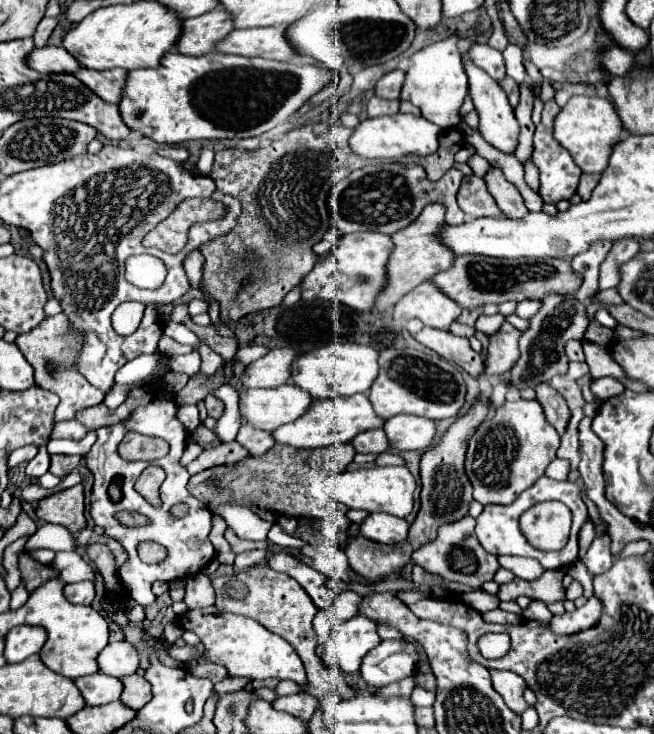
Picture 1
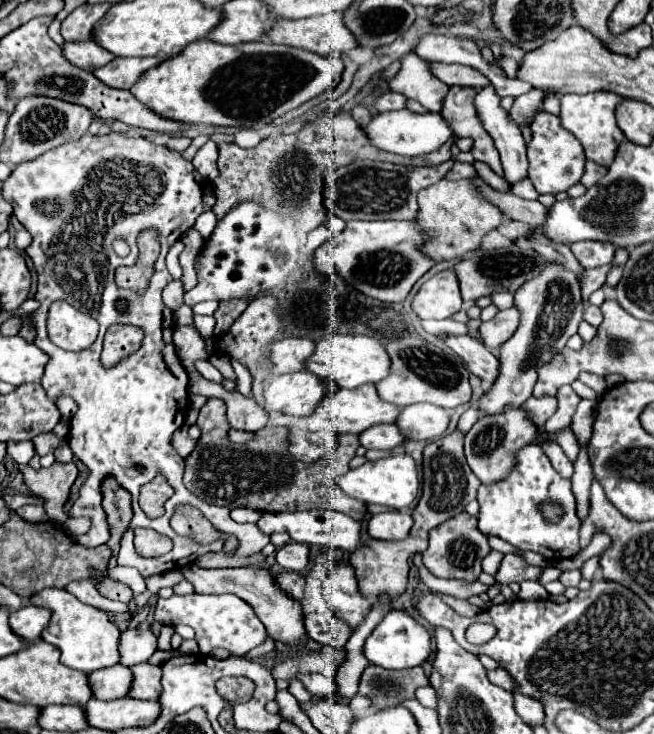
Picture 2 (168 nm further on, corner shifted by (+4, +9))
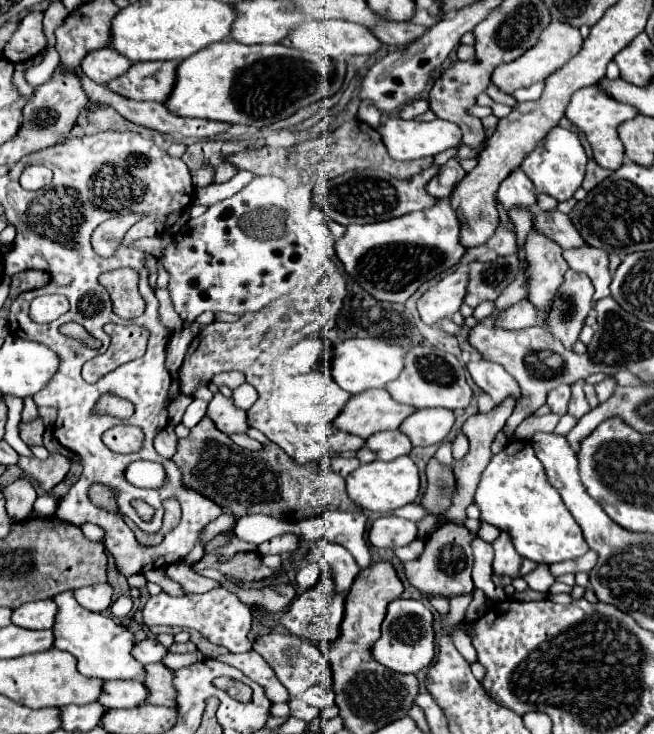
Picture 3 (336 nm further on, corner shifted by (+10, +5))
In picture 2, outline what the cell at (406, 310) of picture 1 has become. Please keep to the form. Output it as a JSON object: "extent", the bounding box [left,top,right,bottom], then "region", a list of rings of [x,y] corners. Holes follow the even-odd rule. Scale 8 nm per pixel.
{"extent":[412,269,462,319],"region":[[[452,269],[430,277],[412,299],[412,309],[420,319],[448,319],[460,307],[462,297]]]}

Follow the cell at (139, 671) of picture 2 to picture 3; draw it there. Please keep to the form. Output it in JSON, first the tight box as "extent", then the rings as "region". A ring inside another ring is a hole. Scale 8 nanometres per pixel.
{"extent":[144,663,176,707],"region":[[[150,663],[146,665],[146,677],[144,685],[148,687],[148,703],[152,705],[164,705],[164,707],[176,707],[176,689],[172,685],[174,671],[170,671],[162,663]]]}

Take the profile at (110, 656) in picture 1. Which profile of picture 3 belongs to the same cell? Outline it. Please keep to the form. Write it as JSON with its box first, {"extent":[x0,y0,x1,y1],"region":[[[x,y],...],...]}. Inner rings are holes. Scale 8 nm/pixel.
{"extent":[132,637,168,665],"region":[[[156,637],[144,639],[144,641],[136,643],[134,649],[132,649],[132,655],[134,655],[140,663],[144,663],[144,665],[148,665],[148,663],[158,663],[166,653],[168,653],[168,649],[166,649],[162,643],[158,643]]]}

